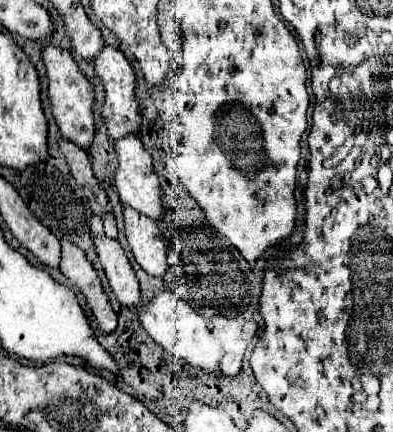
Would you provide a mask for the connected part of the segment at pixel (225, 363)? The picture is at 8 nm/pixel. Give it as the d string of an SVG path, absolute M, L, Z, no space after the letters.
M214 317L212 319L212 333L220 339L224 357L222 357L222 373L228 377L234 377L242 369L242 359L246 353L246 347L256 337L258 323L246 321L242 317L226 319L226 317Z

